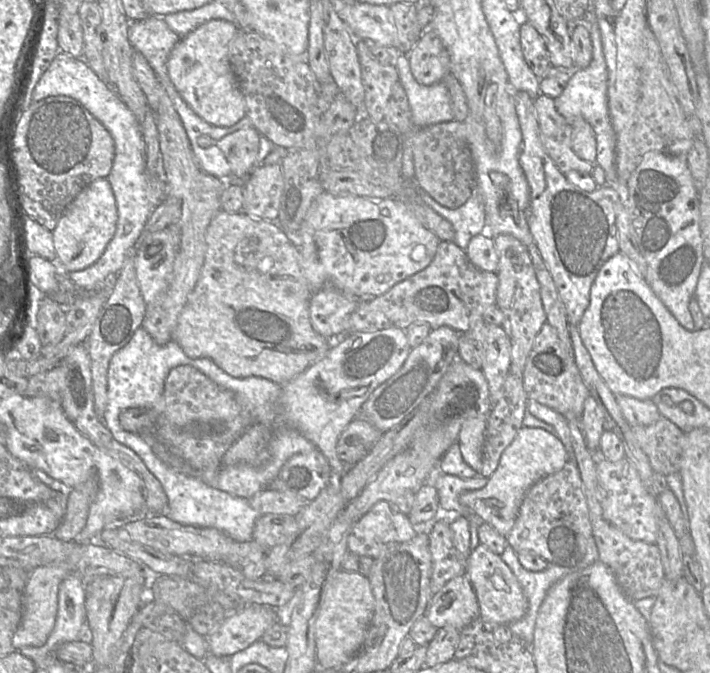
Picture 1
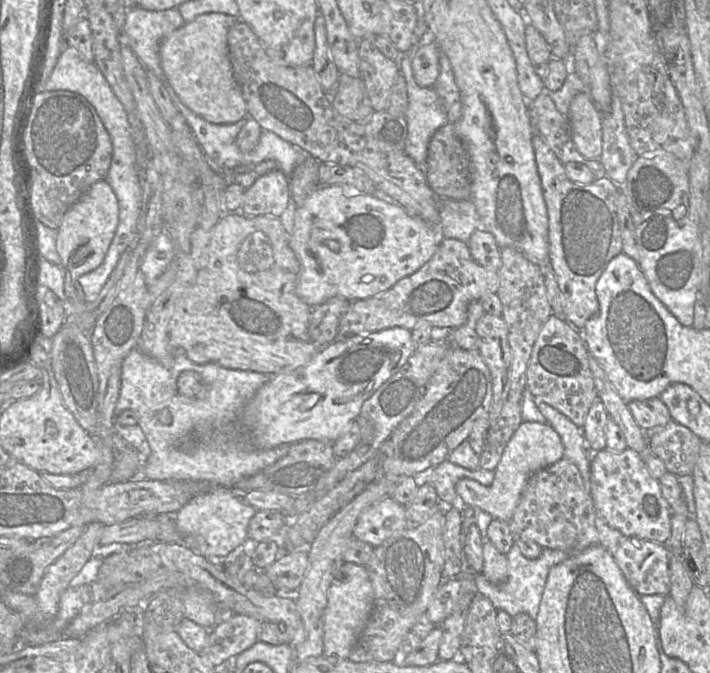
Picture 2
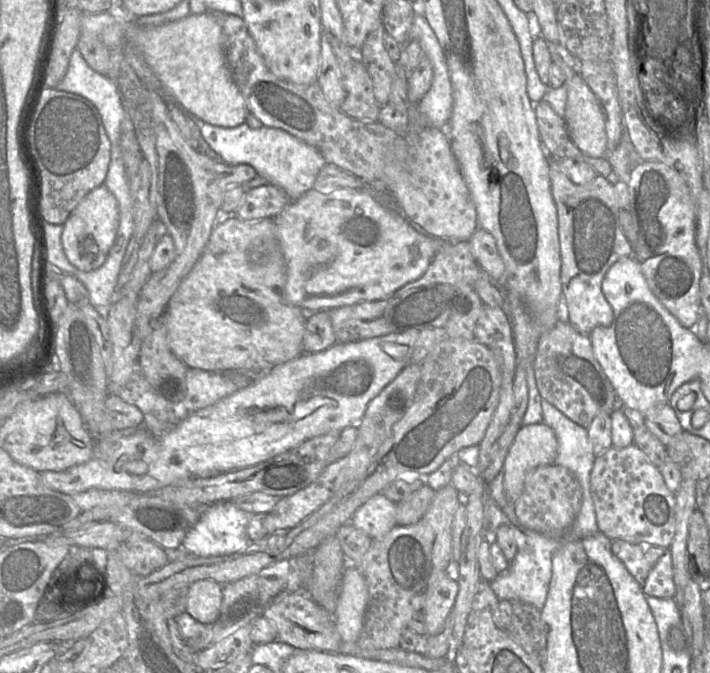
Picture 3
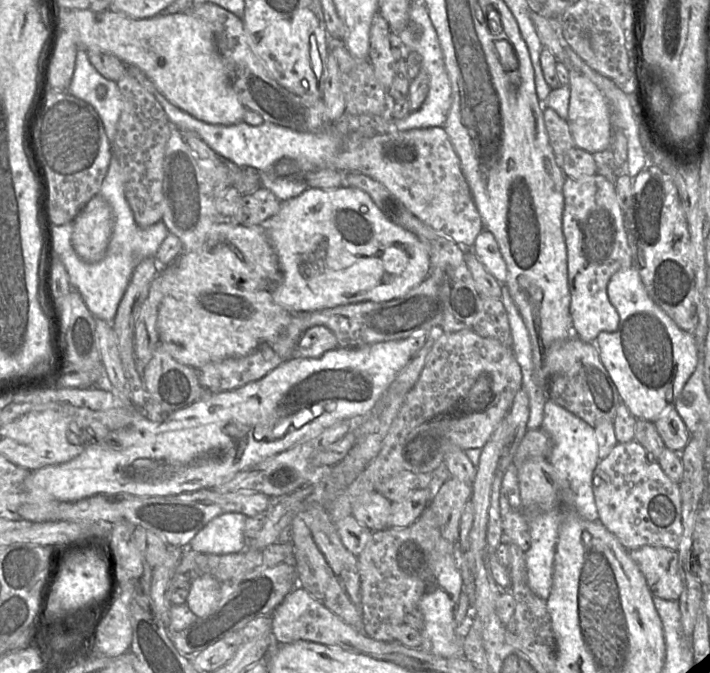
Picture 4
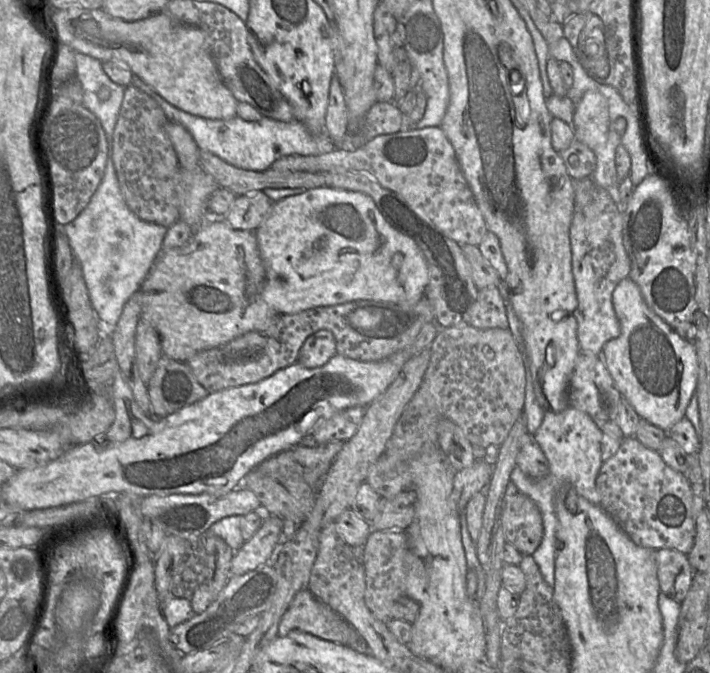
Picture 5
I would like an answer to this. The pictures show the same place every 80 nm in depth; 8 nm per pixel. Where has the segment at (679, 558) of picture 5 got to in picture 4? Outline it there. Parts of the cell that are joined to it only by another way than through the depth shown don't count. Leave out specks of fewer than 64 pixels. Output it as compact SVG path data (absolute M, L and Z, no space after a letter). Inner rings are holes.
M642 546L629 550L629 555L644 575L654 597L678 601L684 585L677 551Z

